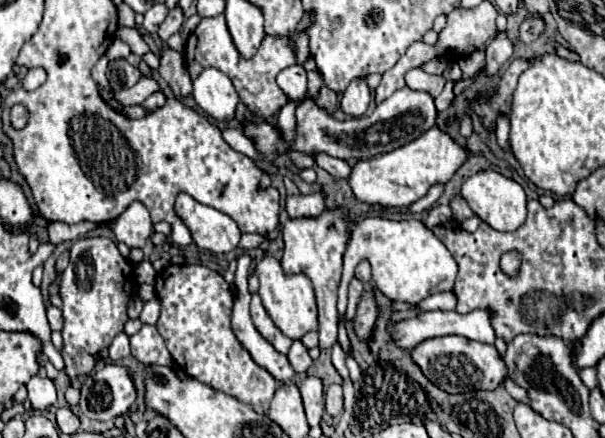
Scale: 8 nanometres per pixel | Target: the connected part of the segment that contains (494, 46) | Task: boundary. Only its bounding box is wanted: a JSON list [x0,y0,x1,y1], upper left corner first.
[485,31,513,75]

